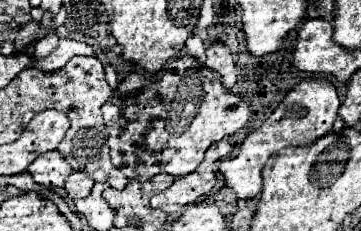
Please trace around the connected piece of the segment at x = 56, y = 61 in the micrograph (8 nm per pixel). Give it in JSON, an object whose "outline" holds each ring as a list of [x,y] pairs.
{"outline":[[[60,38],[58,48],[50,56],[38,60],[38,68],[46,70],[46,72],[60,70],[70,58],[74,58],[78,54],[82,54],[82,56],[94,56],[94,48],[88,46],[86,42],[78,42],[78,40],[70,40],[70,38]]]}

